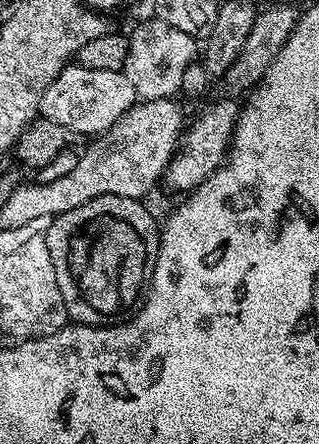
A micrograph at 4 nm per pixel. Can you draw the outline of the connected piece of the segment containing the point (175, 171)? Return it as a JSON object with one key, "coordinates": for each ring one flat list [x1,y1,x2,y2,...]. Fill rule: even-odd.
{"coordinates":[[225,97,210,103,198,115,194,124,185,128,180,146,166,166,164,183,174,191,189,193,199,187,212,172,217,171,226,162,226,152,230,150,230,140,234,137,234,126,238,124,240,103,237,98]]}

